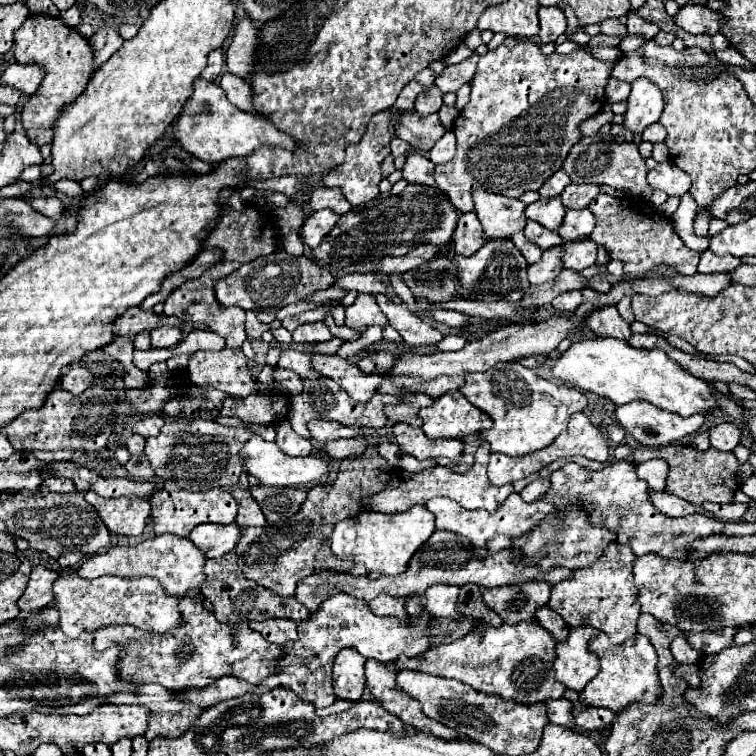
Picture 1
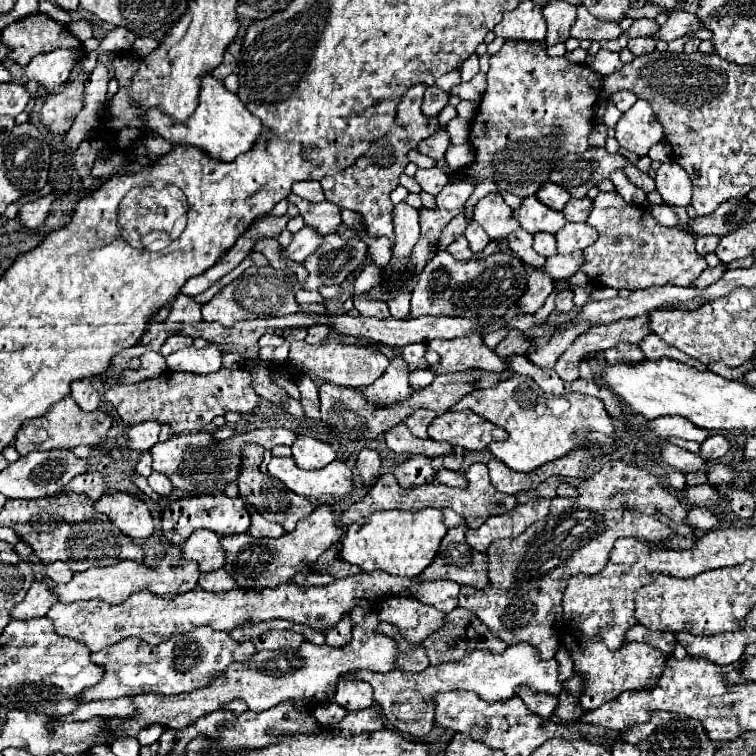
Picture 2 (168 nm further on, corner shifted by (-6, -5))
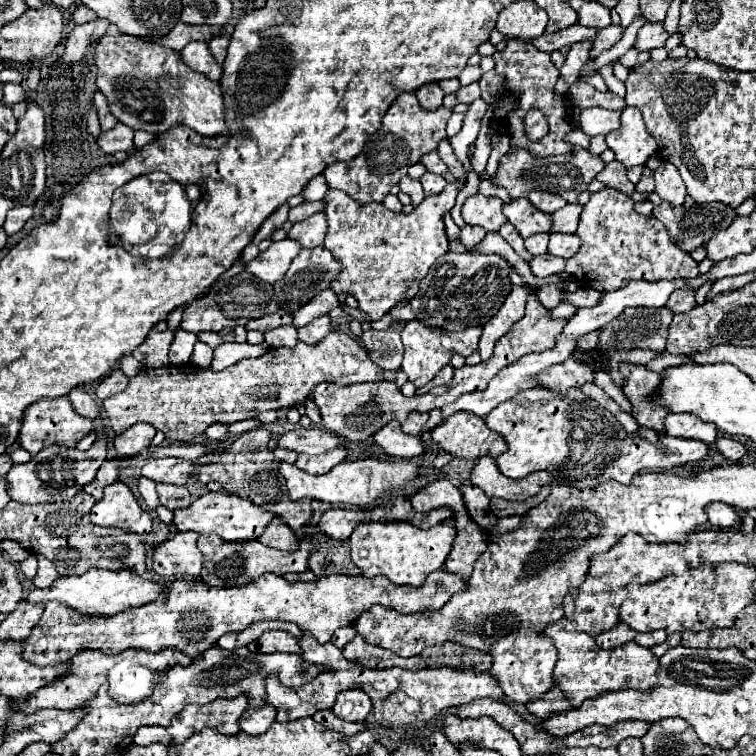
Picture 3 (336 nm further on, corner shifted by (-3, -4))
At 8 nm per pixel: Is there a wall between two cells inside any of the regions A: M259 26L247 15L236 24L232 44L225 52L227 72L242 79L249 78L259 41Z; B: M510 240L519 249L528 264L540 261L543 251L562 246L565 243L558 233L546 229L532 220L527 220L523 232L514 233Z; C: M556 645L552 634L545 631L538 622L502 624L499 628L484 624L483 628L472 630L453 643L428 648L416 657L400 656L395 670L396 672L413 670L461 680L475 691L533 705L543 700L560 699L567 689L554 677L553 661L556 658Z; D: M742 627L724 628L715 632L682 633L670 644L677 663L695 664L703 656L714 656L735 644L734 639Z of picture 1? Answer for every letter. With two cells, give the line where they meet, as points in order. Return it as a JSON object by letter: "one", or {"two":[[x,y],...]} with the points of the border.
{"A":"one","B":{"two":[[523,232],[529,240],[543,250]]},"C":"one","D":{"two":[[683,633],[685,640],[702,656]]}}

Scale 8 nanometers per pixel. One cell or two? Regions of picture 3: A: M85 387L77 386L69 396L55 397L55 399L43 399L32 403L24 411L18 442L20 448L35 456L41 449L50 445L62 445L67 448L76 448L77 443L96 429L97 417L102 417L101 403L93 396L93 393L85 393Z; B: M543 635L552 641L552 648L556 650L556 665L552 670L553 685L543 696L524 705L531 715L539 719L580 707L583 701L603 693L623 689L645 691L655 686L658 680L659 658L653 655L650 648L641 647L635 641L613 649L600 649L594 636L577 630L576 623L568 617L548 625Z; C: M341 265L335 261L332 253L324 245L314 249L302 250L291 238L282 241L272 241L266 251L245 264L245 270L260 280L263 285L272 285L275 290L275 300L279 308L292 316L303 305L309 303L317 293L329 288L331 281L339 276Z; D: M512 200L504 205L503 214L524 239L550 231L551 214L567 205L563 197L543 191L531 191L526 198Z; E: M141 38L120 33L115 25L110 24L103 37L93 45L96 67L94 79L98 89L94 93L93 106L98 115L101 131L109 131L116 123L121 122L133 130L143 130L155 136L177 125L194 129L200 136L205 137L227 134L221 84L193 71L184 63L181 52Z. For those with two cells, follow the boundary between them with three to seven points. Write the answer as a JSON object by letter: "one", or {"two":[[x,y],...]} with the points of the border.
{"A":{"two":[[68,396],[70,404],[77,413],[95,422]]},"B":{"two":[[553,685],[559,689],[572,707]]},"C":{"two":[[301,249],[289,264],[282,277],[270,284]]},"D":{"two":[[526,197],[534,206],[550,215]]},"E":{"two":[[98,91],[105,99],[108,109],[118,121]]}}

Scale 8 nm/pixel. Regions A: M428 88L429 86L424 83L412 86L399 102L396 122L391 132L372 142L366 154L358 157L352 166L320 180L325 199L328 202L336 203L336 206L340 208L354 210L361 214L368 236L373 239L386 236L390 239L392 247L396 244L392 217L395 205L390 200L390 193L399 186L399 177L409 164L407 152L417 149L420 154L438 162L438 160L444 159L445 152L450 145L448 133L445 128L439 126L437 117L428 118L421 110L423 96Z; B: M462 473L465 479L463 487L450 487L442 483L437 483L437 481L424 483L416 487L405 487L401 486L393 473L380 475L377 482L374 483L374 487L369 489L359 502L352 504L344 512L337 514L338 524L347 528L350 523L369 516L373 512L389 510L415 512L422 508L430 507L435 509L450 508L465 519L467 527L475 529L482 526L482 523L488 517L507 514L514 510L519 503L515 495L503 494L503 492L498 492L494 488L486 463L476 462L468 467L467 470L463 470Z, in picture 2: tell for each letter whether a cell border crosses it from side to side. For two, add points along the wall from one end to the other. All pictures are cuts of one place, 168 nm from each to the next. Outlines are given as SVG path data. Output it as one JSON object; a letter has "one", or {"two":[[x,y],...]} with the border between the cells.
{"A":{"two":[[441,128],[424,137],[417,144],[417,148]]},"B":"one"}

